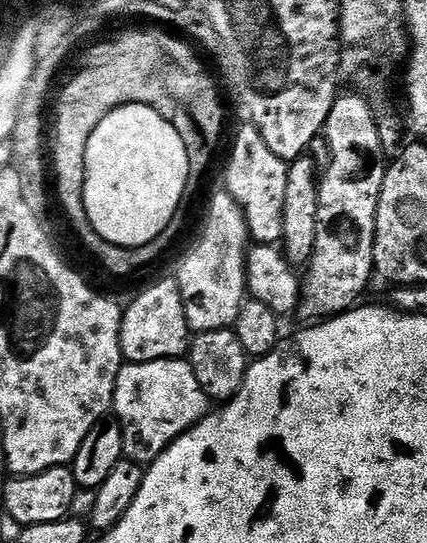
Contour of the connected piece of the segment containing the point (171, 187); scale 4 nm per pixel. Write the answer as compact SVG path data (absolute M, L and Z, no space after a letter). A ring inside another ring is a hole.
M127 104L115 108L91 132L85 153L85 191L83 200L87 208L89 223L105 242L132 248L142 246L155 236L170 229L173 217L185 198L185 189L190 189L187 148L183 148L183 136L159 112L143 104Z

